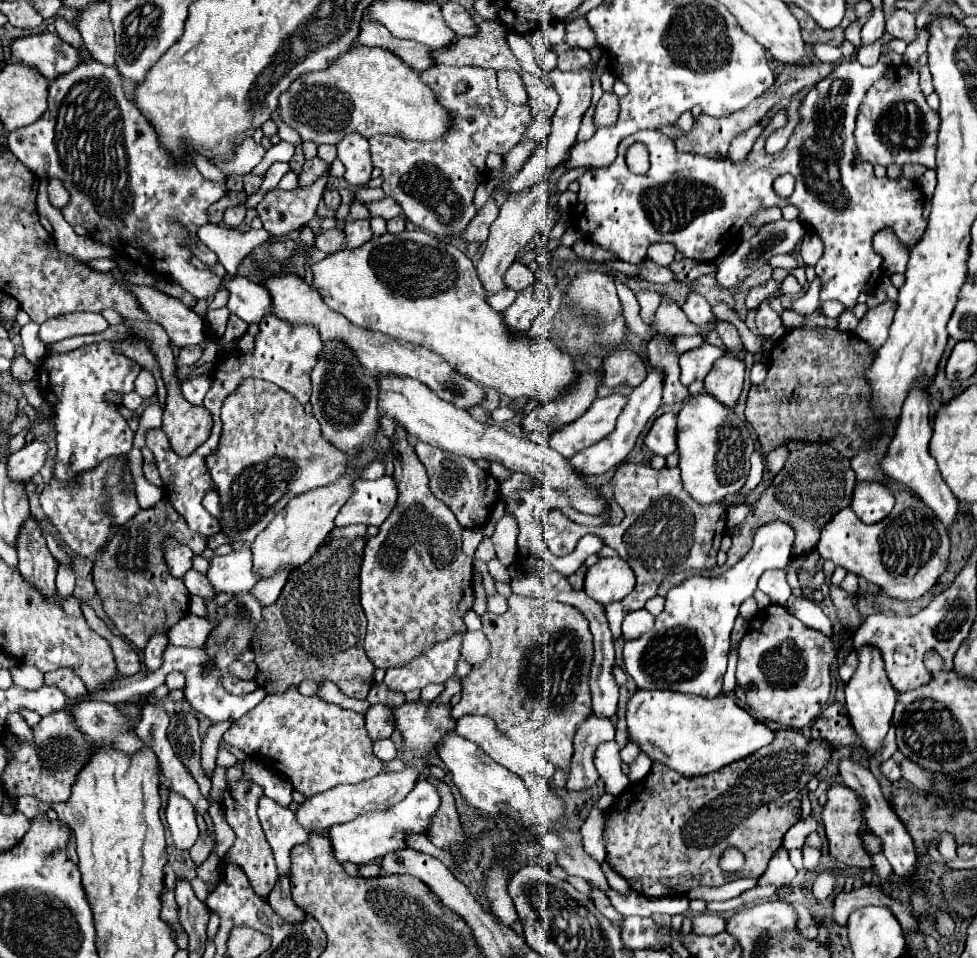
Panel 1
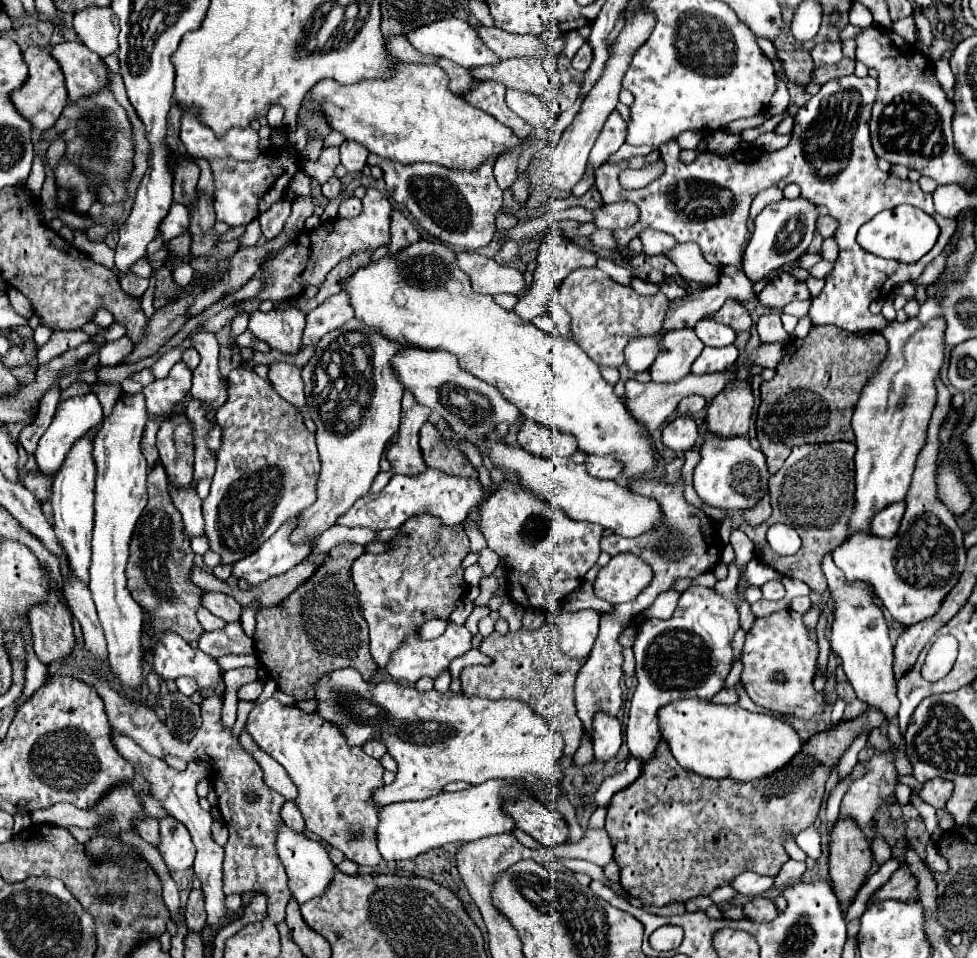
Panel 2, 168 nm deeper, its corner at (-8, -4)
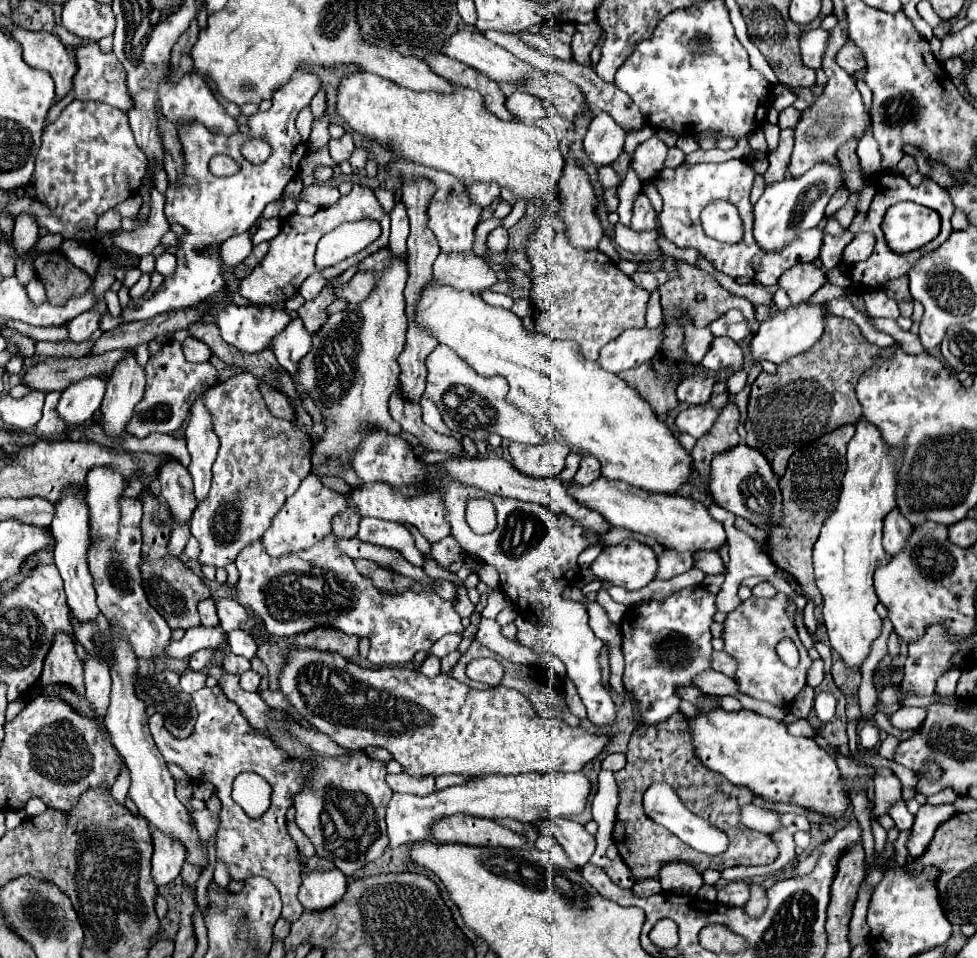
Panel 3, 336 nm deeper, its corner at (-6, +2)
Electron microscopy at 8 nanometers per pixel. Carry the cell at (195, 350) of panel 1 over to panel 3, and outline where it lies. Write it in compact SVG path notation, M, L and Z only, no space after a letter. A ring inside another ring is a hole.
M187 338L183 342L183 352L185 352L185 358L189 362L207 362L209 356L211 356L211 350L207 344L203 344L201 340L197 338Z

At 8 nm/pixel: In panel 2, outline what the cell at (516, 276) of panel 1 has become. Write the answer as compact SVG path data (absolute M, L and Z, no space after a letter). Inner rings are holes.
M455 252L457 266L463 270L473 286L473 292L477 294L517 294L523 290L523 274L517 268L509 268L503 264L497 264L493 258L481 256L477 252Z

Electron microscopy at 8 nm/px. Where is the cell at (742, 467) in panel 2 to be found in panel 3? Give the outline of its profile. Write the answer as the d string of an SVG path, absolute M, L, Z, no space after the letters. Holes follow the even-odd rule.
M745 442L721 452L721 456L715 456L711 462L709 492L721 508L761 528L781 522L781 492L777 486L777 476L773 474L765 456L755 452L755 448L747 448Z

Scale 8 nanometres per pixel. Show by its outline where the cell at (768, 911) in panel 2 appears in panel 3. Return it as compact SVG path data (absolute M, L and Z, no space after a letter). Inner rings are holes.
M729 882L719 890L719 902L725 906L743 906L749 900L749 884L747 882Z

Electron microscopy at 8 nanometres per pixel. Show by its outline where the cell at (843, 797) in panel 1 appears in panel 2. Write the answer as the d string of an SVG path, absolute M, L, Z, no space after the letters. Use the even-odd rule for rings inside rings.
M839 818L833 832L831 832L831 844L829 844L829 876L833 882L835 896L839 898L843 914L847 914L851 902L855 900L859 888L865 884L867 872L871 870L871 848L865 838L865 834L859 830L859 826L851 818Z

